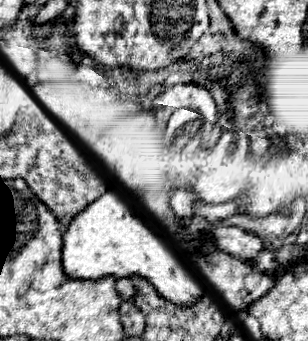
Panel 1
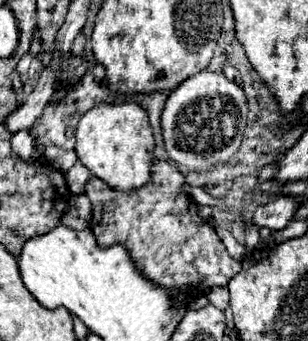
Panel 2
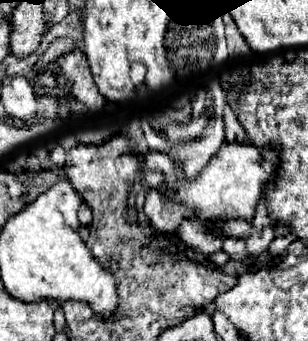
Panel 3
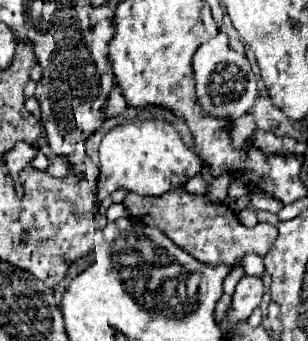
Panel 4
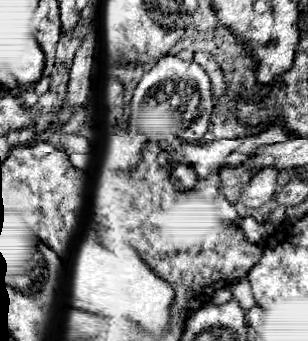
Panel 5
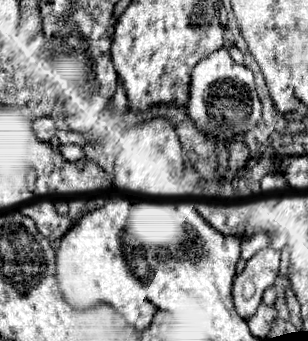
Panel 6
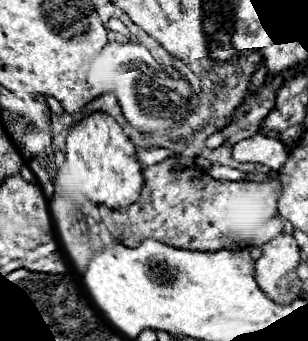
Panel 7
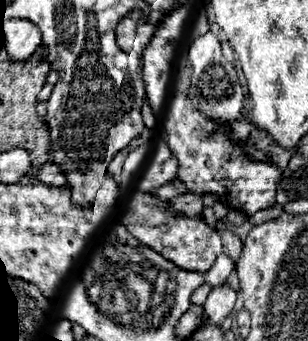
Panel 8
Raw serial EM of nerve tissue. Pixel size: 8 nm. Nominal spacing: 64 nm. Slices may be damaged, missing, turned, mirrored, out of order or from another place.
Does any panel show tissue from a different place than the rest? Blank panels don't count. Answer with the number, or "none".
none

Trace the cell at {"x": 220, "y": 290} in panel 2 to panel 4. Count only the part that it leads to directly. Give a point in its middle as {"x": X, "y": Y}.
{"x": 236, "y": 274}

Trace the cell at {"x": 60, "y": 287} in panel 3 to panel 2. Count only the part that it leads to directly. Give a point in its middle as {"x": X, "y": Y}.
{"x": 63, "y": 268}

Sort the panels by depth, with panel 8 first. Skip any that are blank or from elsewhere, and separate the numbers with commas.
8, 4, 6, 7, 2, 5, 1, 3

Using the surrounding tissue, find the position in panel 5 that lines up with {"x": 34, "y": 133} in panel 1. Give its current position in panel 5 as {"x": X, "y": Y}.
{"x": 31, "y": 164}

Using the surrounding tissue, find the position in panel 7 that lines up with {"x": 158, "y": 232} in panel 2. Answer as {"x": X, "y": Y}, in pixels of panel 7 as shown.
{"x": 172, "y": 219}

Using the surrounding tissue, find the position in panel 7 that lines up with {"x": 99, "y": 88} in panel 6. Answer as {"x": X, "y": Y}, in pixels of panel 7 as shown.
{"x": 42, "y": 116}

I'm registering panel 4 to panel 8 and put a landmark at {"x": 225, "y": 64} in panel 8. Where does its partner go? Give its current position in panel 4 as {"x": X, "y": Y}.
{"x": 239, "y": 60}

